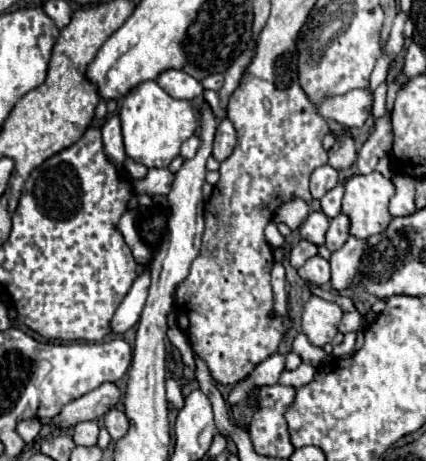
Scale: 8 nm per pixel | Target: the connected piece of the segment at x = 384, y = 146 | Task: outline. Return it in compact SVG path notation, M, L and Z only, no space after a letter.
M389 115L381 117L375 121L375 129L373 133L369 135L369 139L365 141L365 145L361 147L359 151L359 159L357 159L357 171L361 175L367 175L375 169L377 161L381 157L387 157L389 151L391 151L391 139L393 139L393 133L391 133L391 119Z

